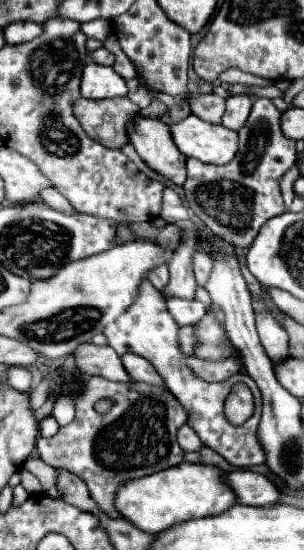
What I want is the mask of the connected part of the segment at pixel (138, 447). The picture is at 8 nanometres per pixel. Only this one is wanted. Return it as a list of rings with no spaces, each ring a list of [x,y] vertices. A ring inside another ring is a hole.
[[[91,376],[75,398],[77,414],[67,426],[51,438],[39,438],[39,456],[51,466],[61,466],[77,474],[89,488],[91,498],[107,512],[107,516],[121,518],[115,508],[115,496],[123,480],[143,478],[183,462],[185,452],[177,444],[177,430],[187,422],[185,410],[177,398],[163,388],[147,384],[119,384],[101,376]],[[99,398],[113,398],[115,406],[109,414],[97,414],[93,404]]]

